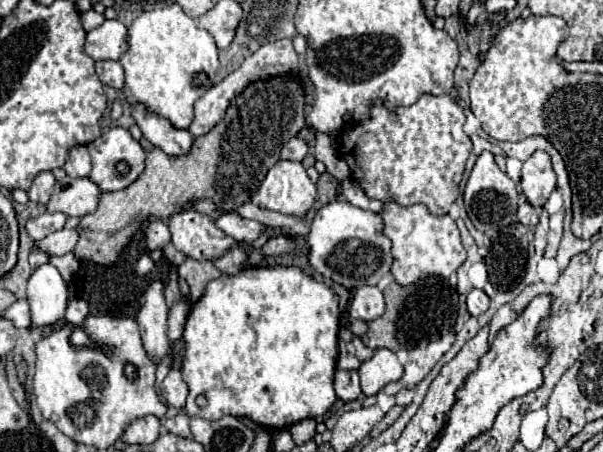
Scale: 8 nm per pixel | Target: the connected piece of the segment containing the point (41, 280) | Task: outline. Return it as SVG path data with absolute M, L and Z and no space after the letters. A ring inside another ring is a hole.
M49 263L37 267L27 281L27 301L31 313L29 329L53 325L63 319L67 297L67 285L59 271Z

